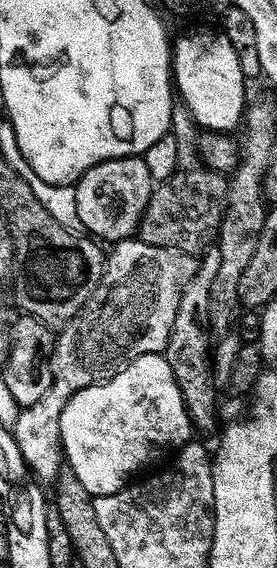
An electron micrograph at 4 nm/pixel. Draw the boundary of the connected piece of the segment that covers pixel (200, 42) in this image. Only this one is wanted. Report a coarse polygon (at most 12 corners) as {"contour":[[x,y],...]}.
{"contour":[[219,30],[175,39],[174,90],[197,127],[241,125],[246,79]]}

